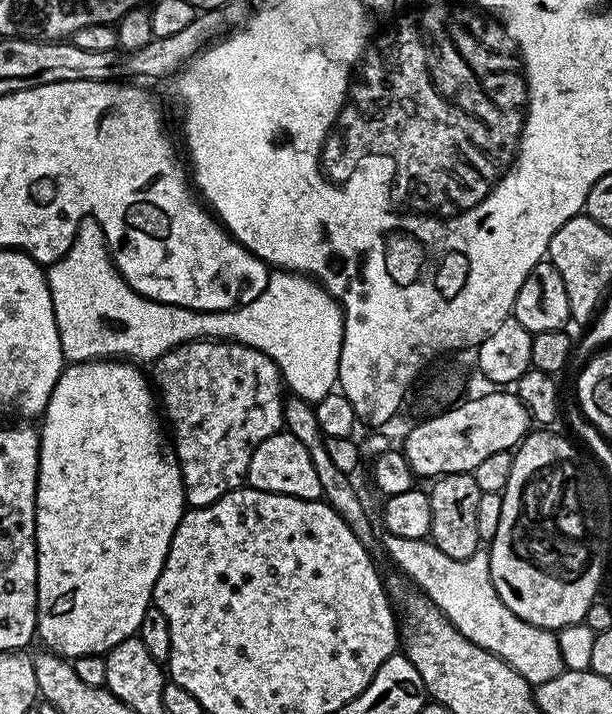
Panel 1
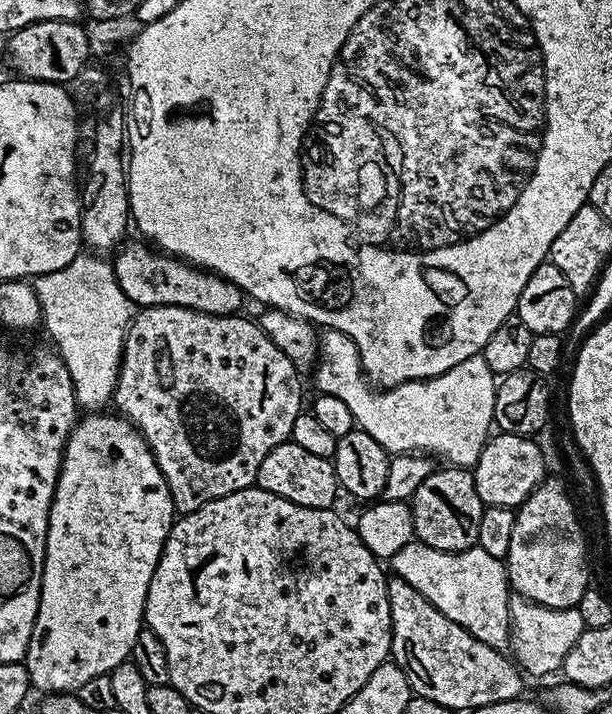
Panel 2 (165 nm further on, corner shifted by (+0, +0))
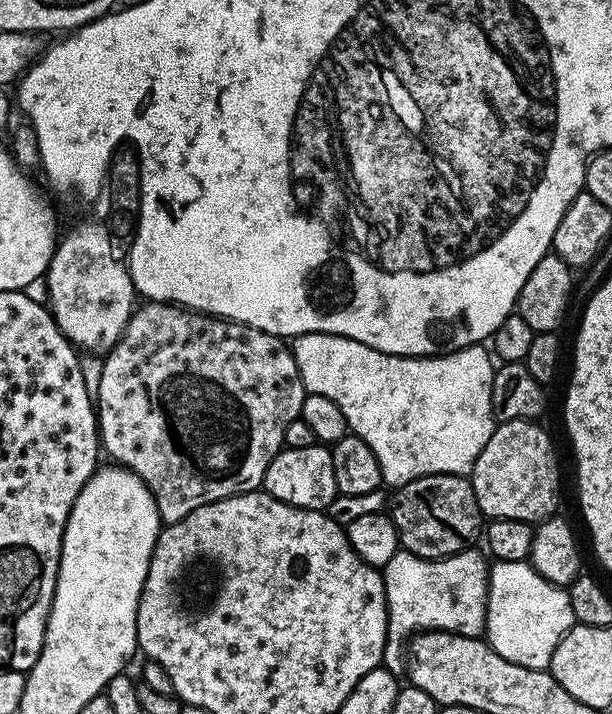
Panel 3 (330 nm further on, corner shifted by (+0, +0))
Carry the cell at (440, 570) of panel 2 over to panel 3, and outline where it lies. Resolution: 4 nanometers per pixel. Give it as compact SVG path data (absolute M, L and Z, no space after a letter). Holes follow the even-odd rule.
M401 550L386 562L382 575L388 603L388 641L383 667L397 674L405 671L405 645L417 632L457 632L460 636L477 638L485 635L490 564L483 551L476 551L459 552L443 560L423 560Z

